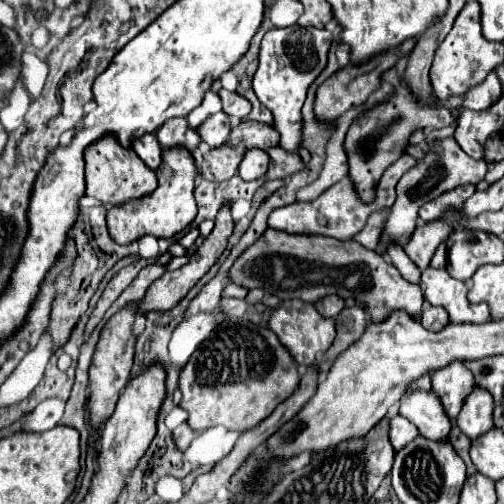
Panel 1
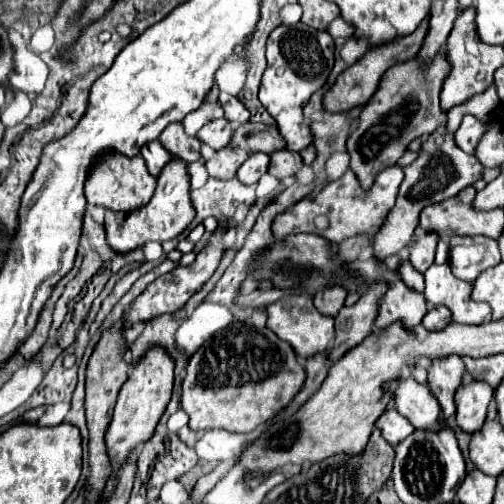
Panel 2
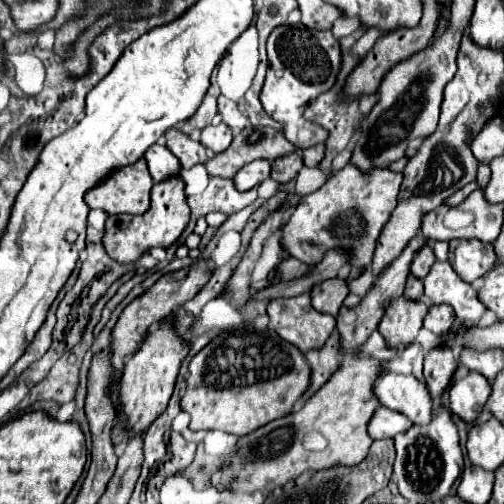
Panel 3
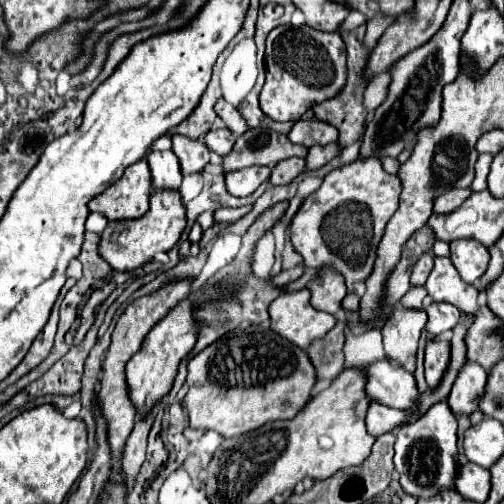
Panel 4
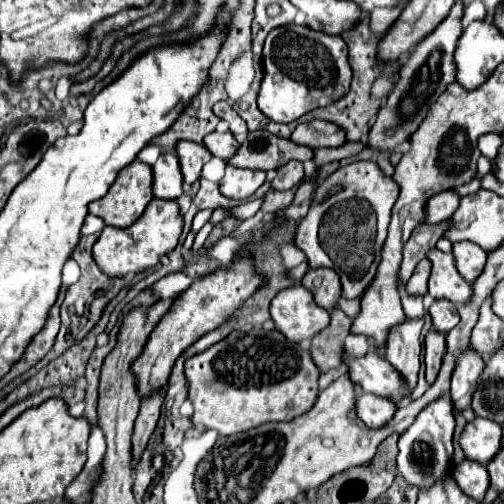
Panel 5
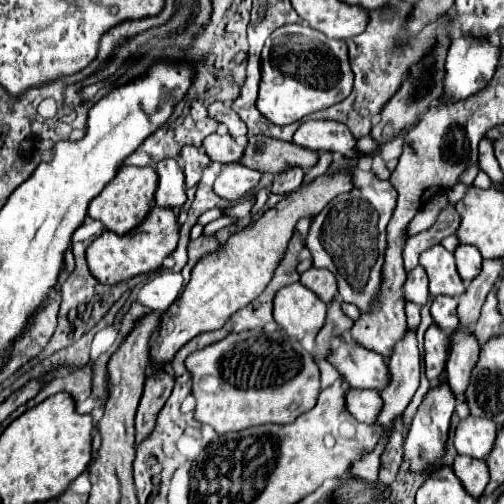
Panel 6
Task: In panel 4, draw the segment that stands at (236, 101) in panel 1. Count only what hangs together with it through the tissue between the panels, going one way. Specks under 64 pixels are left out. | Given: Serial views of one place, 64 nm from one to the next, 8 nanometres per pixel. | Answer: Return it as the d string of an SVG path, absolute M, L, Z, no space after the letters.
M220 98L218 102L216 102L216 114L226 122L226 126L236 134L236 136L240 136L242 132L246 132L248 130L248 124L246 124L246 120L242 118L242 114L230 104L230 102L226 102L224 98Z

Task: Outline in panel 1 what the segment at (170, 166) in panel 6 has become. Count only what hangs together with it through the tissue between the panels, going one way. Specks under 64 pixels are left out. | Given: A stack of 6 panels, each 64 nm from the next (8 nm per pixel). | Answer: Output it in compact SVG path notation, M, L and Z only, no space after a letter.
M142 136L140 140L136 140L136 144L132 144L132 150L144 160L144 164L152 170L156 170L160 166L160 154L162 154L162 148L156 140L156 136Z

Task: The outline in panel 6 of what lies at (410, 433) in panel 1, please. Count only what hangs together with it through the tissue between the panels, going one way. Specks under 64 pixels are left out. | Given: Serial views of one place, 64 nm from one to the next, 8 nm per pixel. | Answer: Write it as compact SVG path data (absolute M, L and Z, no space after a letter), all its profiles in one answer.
M346 390L346 408L348 412L364 422L364 424L376 424L376 416L380 416L380 394L376 390Z

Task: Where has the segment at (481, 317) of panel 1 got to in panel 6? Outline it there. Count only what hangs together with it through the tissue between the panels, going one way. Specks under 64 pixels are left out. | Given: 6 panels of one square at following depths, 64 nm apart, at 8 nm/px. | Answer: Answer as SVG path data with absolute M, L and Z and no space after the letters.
M432 246L428 250L424 250L420 254L420 264L426 268L426 274L428 274L428 280L430 280L430 294L432 296L452 296L452 298L460 298L464 292L466 292L466 284L460 280L460 274L456 270L456 264L454 264L454 254L444 250L442 246Z

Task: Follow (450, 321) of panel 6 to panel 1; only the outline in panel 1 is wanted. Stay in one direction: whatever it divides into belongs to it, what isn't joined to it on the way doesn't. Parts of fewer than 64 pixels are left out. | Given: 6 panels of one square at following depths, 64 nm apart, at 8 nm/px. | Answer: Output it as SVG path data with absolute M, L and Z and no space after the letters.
M428 308L422 314L422 326L430 332L440 332L448 326L448 312L444 308Z

